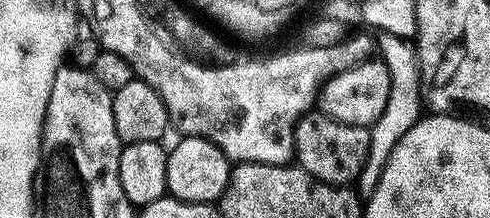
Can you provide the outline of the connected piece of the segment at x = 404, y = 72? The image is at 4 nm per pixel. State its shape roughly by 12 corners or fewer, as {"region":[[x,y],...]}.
{"region":[[380,33],[389,72],[385,112],[370,127],[369,160],[357,179],[377,188],[397,140],[419,121],[419,56],[406,38]]}

